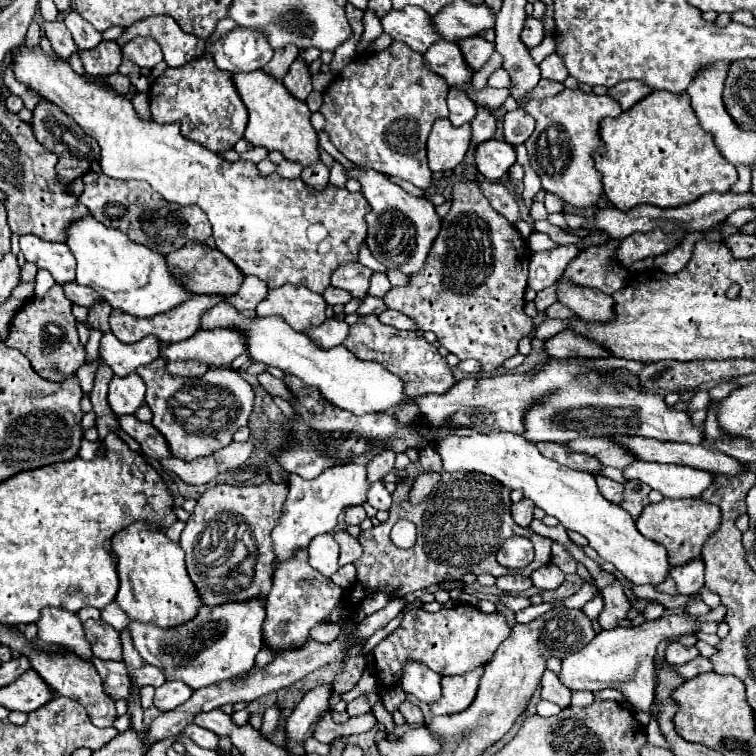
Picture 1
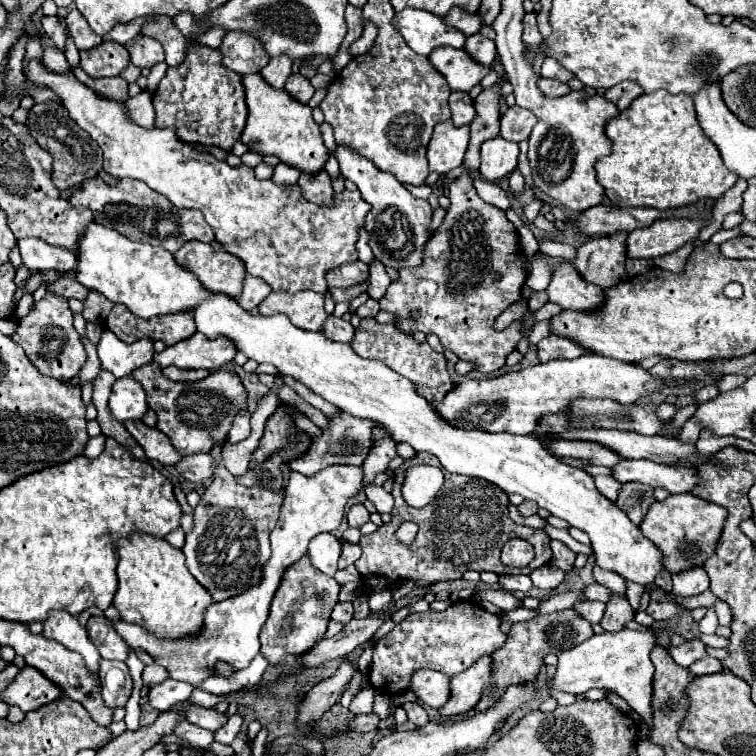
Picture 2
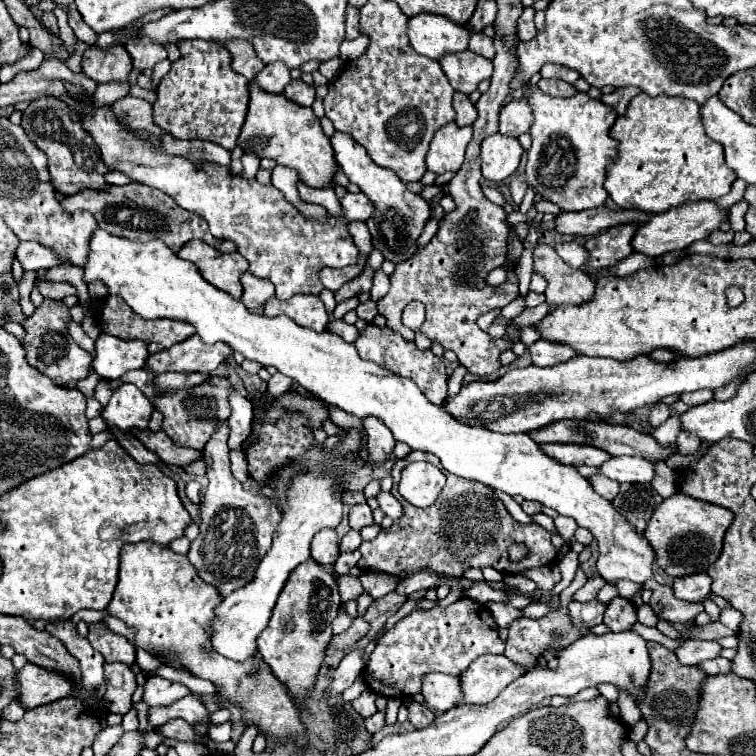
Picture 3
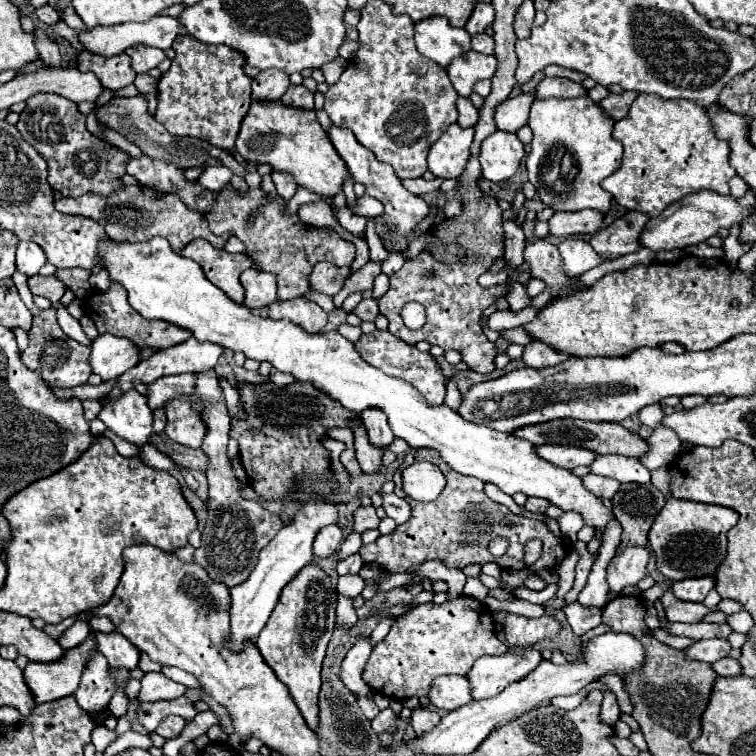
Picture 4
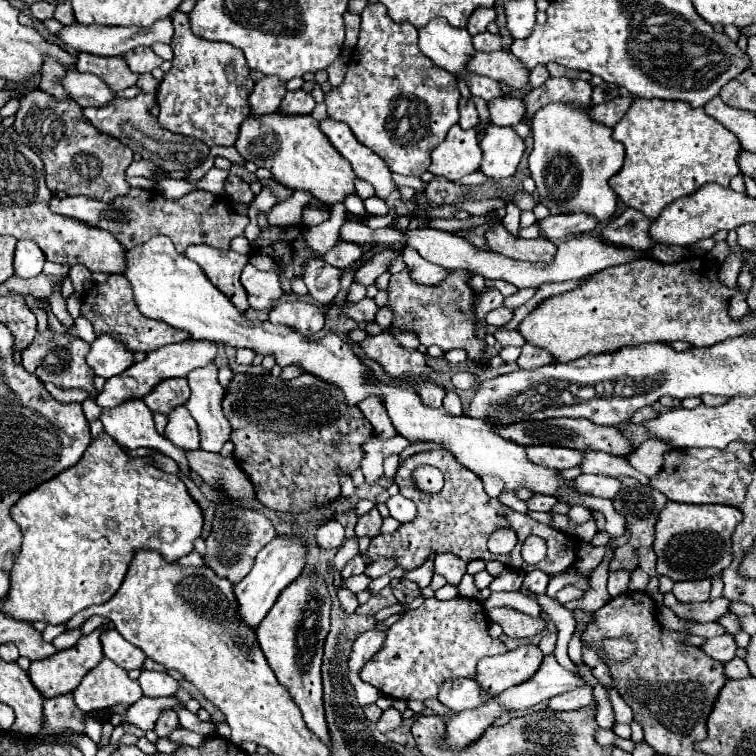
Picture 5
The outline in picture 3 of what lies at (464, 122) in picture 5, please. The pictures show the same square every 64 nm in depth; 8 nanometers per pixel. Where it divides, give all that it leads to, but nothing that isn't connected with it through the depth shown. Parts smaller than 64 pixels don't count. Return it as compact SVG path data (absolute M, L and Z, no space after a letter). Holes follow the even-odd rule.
M456 92L454 94L454 100L452 100L452 106L454 106L454 110L456 110L456 124L458 126L468 126L468 124L472 124L474 120L476 120L476 106L468 100L468 96L466 94L462 94L462 92Z

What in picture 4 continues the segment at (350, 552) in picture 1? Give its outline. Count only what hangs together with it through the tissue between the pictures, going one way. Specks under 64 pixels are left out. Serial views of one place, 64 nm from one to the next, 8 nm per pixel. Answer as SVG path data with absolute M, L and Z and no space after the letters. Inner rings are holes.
M356 552L356 554L340 560L338 566L336 566L336 572L338 572L340 576L342 576L342 574L358 574L360 568L362 568L362 558L360 558L360 554Z

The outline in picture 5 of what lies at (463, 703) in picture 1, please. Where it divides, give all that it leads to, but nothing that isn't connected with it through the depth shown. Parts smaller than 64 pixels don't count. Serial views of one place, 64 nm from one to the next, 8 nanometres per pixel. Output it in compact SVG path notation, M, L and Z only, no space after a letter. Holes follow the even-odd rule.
M520 646L506 654L480 660L474 680L484 694L496 696L512 684L528 680L528 676L532 676L532 672L536 672L536 668L542 664L542 658L544 654L538 646Z

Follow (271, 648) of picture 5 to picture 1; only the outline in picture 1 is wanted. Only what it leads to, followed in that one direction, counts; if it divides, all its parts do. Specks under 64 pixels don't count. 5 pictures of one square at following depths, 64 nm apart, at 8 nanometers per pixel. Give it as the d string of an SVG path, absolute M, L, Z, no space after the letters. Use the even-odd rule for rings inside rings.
M296 550L288 560L274 566L274 580L266 598L266 620L262 626L266 646L276 652L284 652L306 644L310 628L328 618L332 608L340 604L340 598L342 588L308 564L308 550Z

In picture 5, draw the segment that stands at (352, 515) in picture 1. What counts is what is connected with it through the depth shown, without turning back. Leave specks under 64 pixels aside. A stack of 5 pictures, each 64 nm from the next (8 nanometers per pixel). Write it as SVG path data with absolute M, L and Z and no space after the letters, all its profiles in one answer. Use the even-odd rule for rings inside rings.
M374 506L370 512L366 512L364 516L358 518L356 534L358 536L370 536L370 538L374 538L374 536L380 534L380 526L382 526L382 516L380 516L380 512Z

